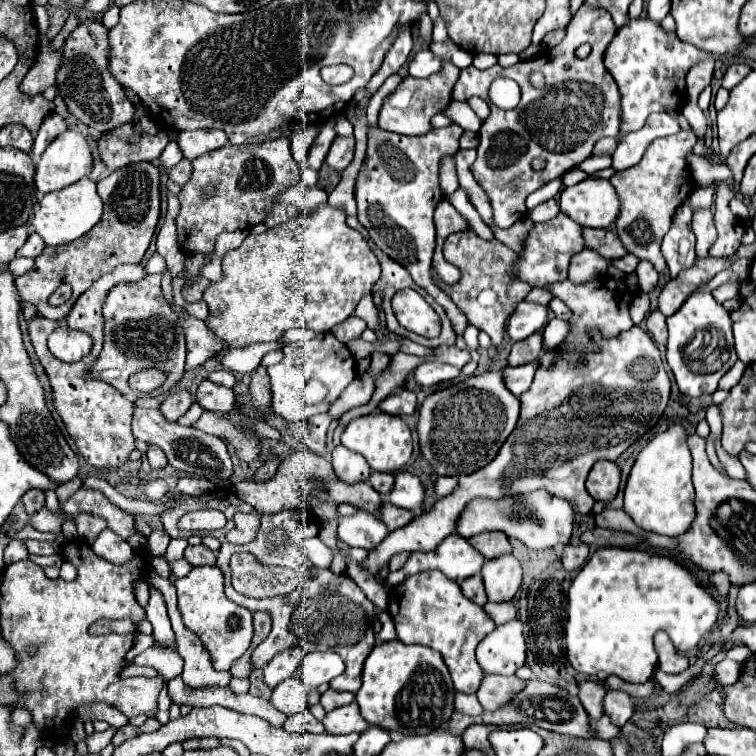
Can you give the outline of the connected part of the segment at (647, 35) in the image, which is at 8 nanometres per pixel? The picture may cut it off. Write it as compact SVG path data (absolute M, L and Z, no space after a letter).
M644 16L629 18L628 24L618 31L604 52L604 66L616 80L622 94L620 136L640 130L652 112L660 112L664 108L680 110L682 94L676 90L676 86L684 84L686 72L692 64L708 56L708 52L702 52L692 44L666 34L662 28L656 28L656 24Z

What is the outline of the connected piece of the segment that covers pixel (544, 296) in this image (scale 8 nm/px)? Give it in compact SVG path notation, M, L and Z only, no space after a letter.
M532 288L532 292L526 296L528 302L534 302L534 304L540 304L540 306L548 306L552 294L546 292L544 288Z

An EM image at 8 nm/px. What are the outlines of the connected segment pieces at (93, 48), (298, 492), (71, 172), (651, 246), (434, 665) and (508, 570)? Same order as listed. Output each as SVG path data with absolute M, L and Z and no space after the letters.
M100 22L78 24L64 44L64 58L56 78L60 96L66 100L68 110L96 136L112 132L120 124L132 124L136 120L134 106L124 98L124 90L118 80L108 72L108 30Z
M310 450L284 456L284 464L280 464L280 472L276 472L276 476L272 480L268 480L268 482L244 480L234 486L234 492L240 500L244 500L246 504L252 504L258 514L266 514L266 512L274 514L280 510L298 508L304 504L304 498L302 498L304 492L312 494L316 498L322 498L322 500L336 502L336 504L348 502L348 504L358 506L360 510L368 510L368 512L378 512L382 506L382 494L378 494L368 482L344 484L340 478L334 476L332 464L326 458L322 458Z
M78 130L62 132L42 154L36 166L38 196L62 190L92 170L92 150Z
M678 132L674 136L658 138L648 146L644 158L636 166L616 172L610 178L610 184L616 188L616 194L620 198L620 212L616 218L616 230L620 240L630 254L638 256L640 260L652 262L658 274L666 270L660 252L662 236L670 228L674 210L692 192L692 176L686 162L686 154L694 148L694 144L696 144L694 132Z
M400 640L388 642L388 644L378 644L370 656L364 662L364 672L362 672L362 688L356 692L356 702L360 706L360 716L368 724L380 726L384 730L396 732L400 730L406 736L412 734L428 734L432 730L448 726L448 720L454 712L454 686L450 672L446 670L446 664L442 656L428 648L428 646L406 646Z
M512 554L486 560L482 566L482 580L490 602L510 602L522 582L520 562Z

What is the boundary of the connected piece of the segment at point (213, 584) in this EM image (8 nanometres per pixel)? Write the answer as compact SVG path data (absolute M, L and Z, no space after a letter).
M216 566L192 568L184 578L178 578L174 586L178 590L178 608L186 628L200 636L216 670L230 670L232 662L240 658L252 642L252 612L226 598L224 576Z

